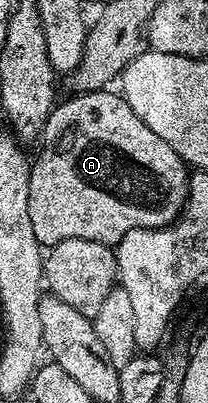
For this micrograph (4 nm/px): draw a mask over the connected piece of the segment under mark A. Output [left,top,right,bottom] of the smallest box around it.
[30,88,189,248]

